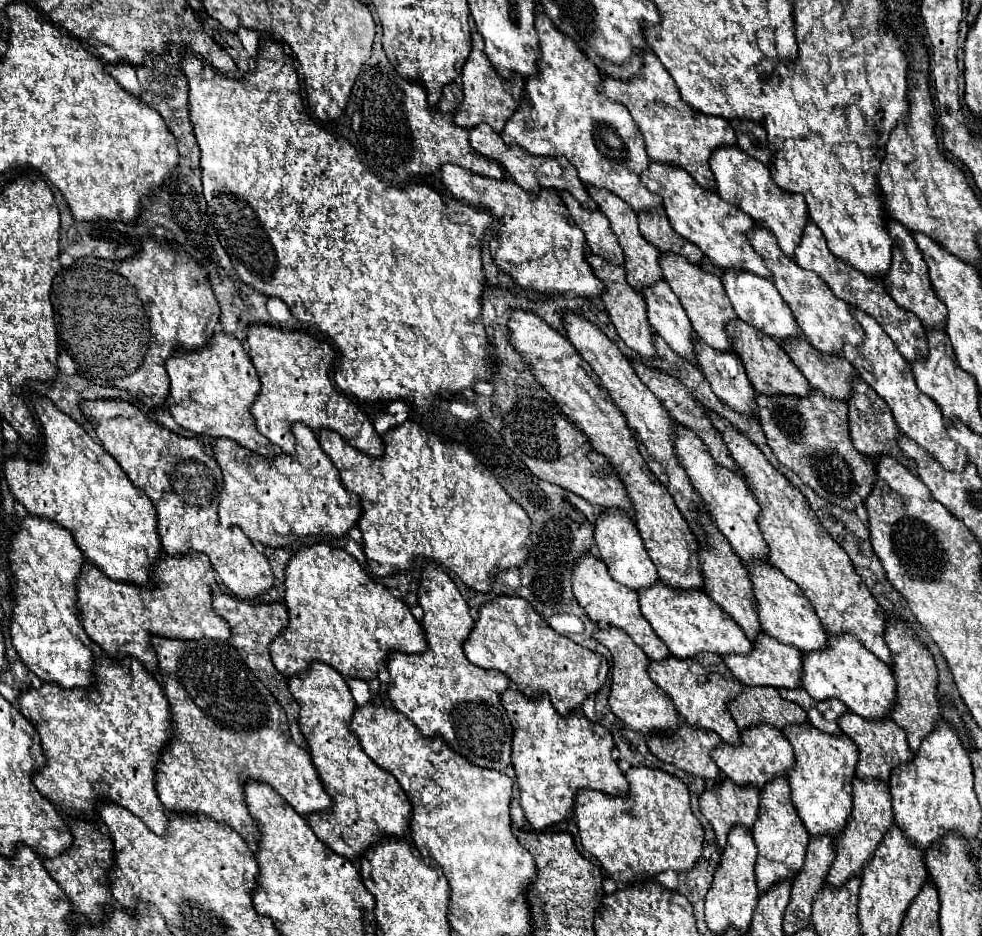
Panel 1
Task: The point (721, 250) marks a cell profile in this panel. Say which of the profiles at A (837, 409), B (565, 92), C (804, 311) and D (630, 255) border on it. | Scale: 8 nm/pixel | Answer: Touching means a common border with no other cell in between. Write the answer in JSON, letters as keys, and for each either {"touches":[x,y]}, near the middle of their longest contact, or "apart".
{"A":"apart","B":{"touches":[640,178]},"C":{"touches":[758,252]},"D":"apart"}

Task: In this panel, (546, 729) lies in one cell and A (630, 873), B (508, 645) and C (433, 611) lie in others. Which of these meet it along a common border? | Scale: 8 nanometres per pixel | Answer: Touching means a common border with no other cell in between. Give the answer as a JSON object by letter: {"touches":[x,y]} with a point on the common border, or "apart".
{"A":{"touches":[602,792]},"B":{"touches":[548,697]},"C":{"touches":[511,741]}}

